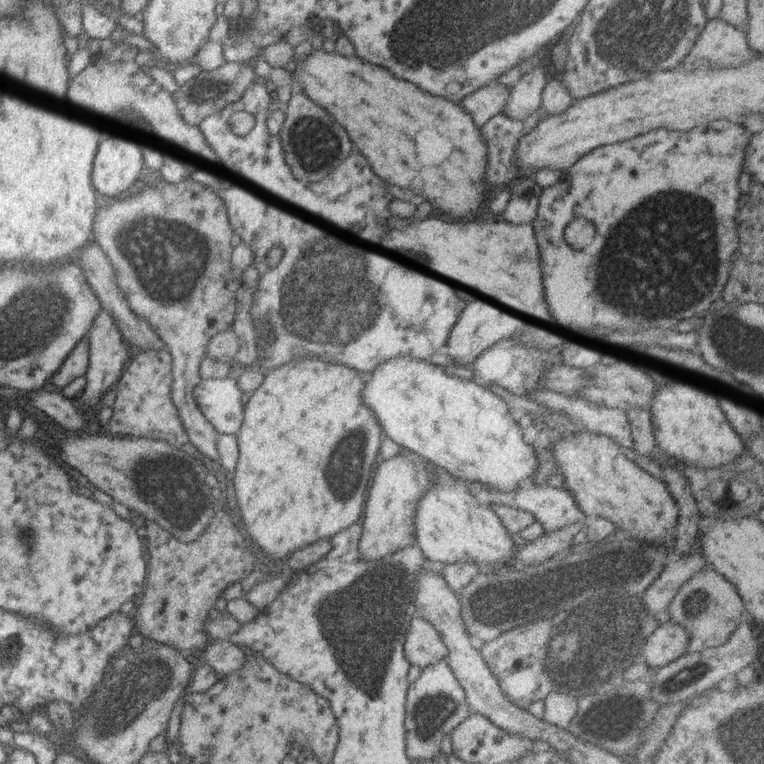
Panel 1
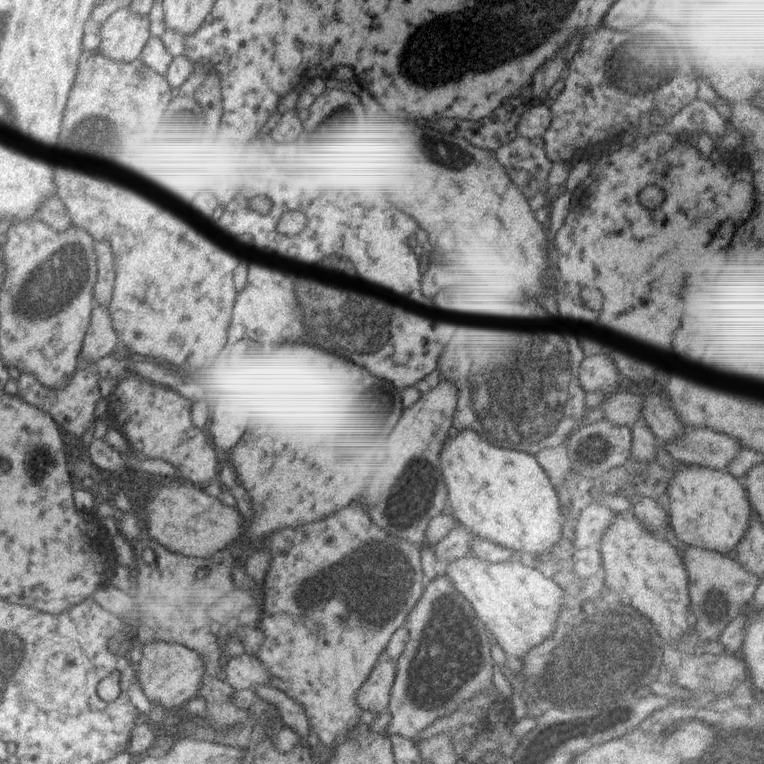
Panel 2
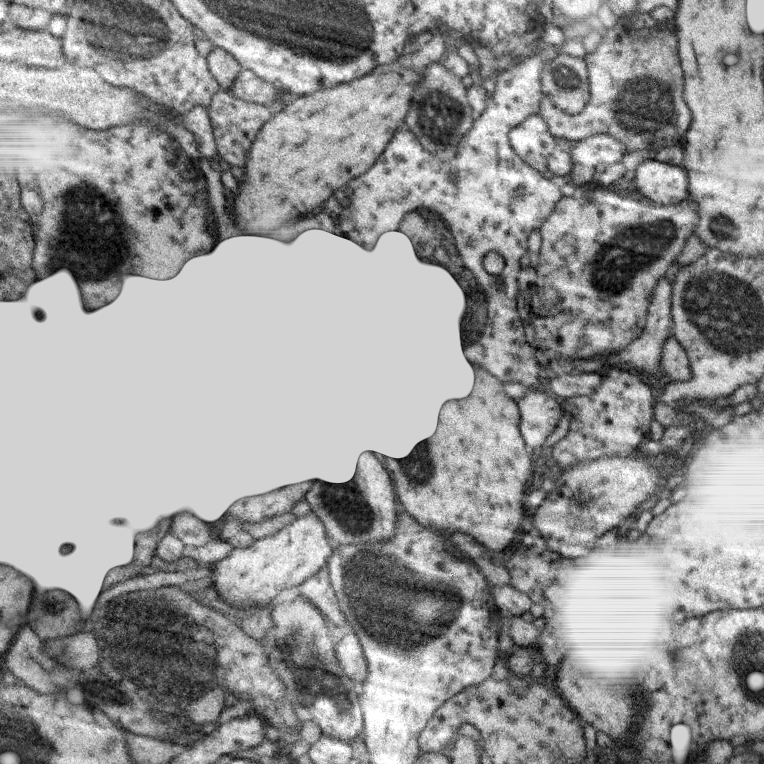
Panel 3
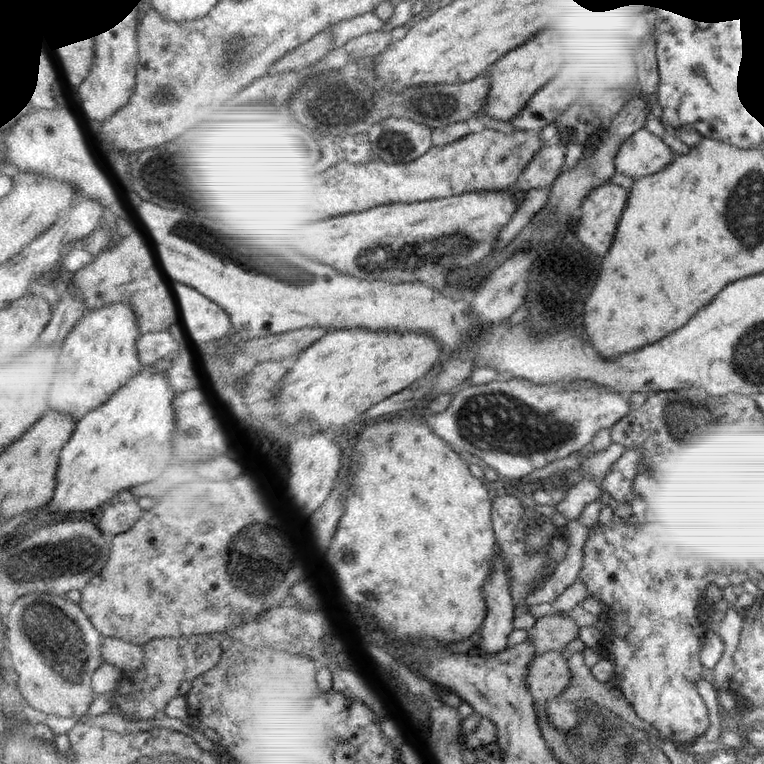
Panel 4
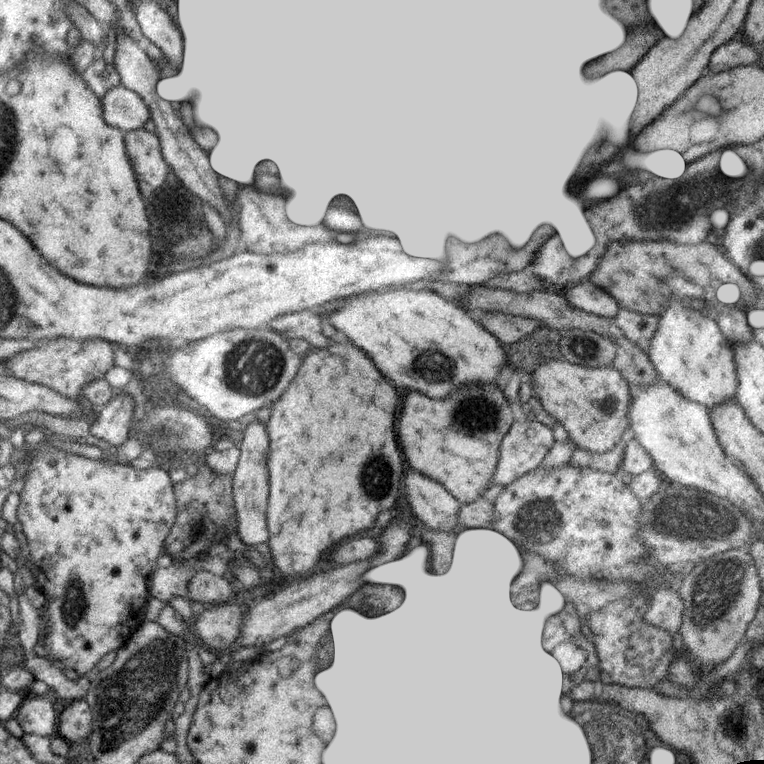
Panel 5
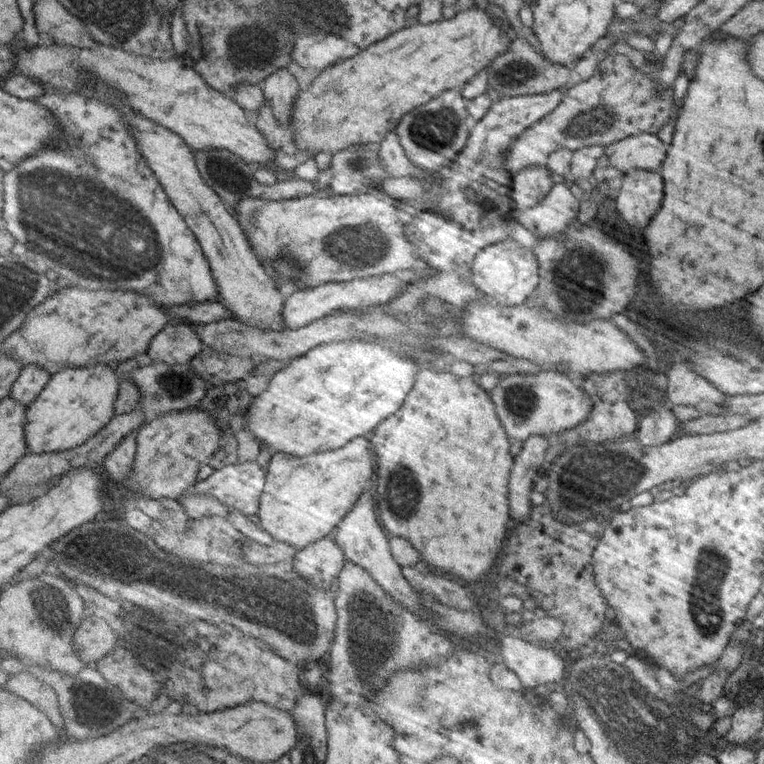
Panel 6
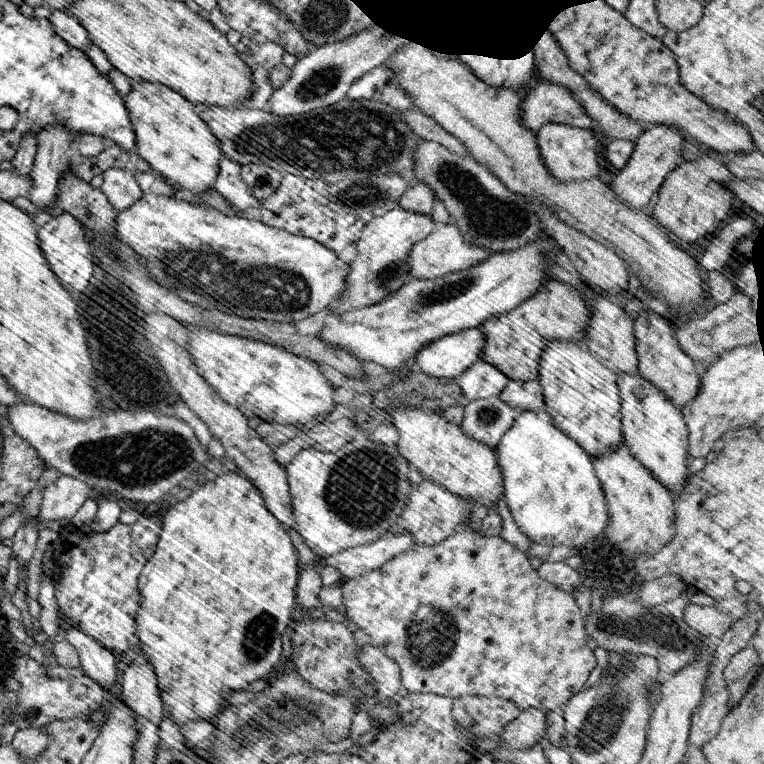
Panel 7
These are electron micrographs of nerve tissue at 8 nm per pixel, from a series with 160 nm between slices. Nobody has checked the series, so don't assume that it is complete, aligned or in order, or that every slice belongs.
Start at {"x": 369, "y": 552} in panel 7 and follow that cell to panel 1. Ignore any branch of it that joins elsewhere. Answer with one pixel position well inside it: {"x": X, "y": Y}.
{"x": 553, "y": 509}

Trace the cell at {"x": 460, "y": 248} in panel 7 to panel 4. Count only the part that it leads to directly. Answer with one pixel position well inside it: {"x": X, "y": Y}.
{"x": 488, "y": 161}

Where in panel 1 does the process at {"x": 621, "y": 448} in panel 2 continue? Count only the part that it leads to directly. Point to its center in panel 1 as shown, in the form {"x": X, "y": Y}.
{"x": 597, "y": 418}

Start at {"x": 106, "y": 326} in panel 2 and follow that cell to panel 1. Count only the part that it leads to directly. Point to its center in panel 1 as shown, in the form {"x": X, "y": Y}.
{"x": 74, "y": 366}

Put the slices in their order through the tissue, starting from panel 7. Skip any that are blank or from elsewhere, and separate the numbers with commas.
7, 4, 5, 6, 1, 3, 2

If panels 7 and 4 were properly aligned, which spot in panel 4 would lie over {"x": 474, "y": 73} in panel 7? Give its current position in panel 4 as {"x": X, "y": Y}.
{"x": 192, "y": 29}

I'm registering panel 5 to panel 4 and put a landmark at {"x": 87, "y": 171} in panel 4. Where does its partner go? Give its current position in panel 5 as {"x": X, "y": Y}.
{"x": 692, "y": 136}

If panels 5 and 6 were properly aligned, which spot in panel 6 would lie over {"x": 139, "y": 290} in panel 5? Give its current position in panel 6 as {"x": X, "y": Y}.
{"x": 640, "y": 326}

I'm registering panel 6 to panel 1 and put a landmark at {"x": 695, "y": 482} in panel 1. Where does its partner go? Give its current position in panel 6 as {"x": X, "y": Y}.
{"x": 53, "y": 481}

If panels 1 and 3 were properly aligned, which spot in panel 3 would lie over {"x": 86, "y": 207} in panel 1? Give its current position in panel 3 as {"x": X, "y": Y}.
{"x": 684, "y": 223}

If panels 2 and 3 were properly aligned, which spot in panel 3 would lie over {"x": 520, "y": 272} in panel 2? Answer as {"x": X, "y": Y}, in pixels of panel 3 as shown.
{"x": 233, "y": 229}

